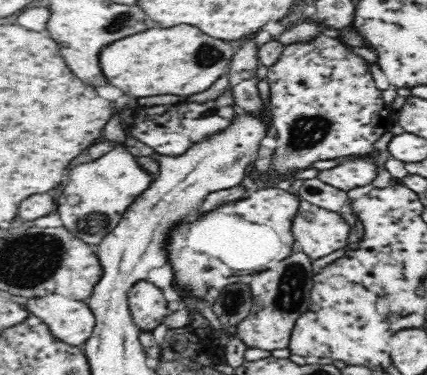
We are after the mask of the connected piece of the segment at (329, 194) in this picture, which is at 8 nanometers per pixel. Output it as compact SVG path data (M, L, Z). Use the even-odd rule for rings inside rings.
M317 177L302 180L298 193L300 199L332 212L339 212L348 201L345 191L340 191L340 189L320 181Z

